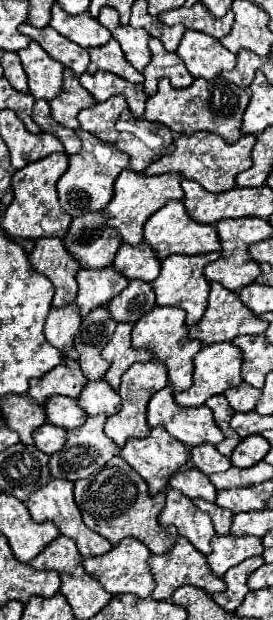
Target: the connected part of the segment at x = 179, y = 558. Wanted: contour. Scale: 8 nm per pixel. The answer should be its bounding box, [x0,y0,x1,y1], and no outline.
[148,537,224,601]

